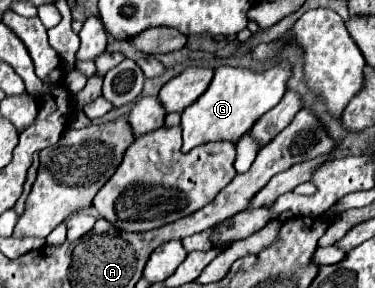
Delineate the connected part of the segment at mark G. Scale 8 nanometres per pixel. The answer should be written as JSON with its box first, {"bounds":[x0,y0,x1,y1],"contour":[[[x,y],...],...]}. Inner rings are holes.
{"bounds":[181,60,293,152],"contour":[[[281,60],[267,70],[255,72],[243,66],[219,66],[215,68],[215,76],[203,96],[193,102],[181,118],[183,126],[183,152],[191,148],[215,140],[237,142],[241,134],[245,134],[269,108],[273,108],[285,94],[287,82],[293,74],[293,64],[289,60]]]}

